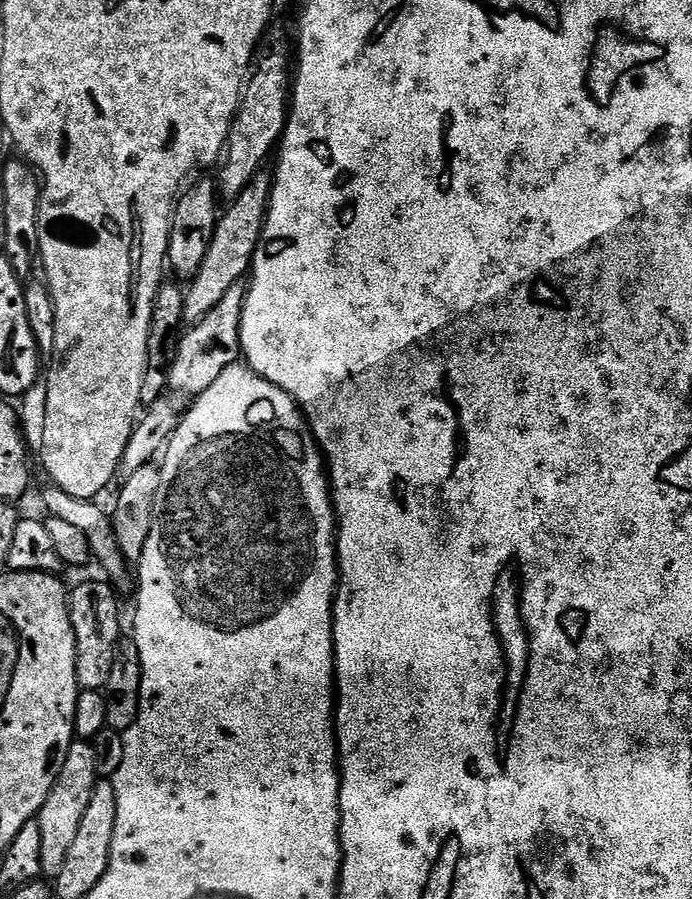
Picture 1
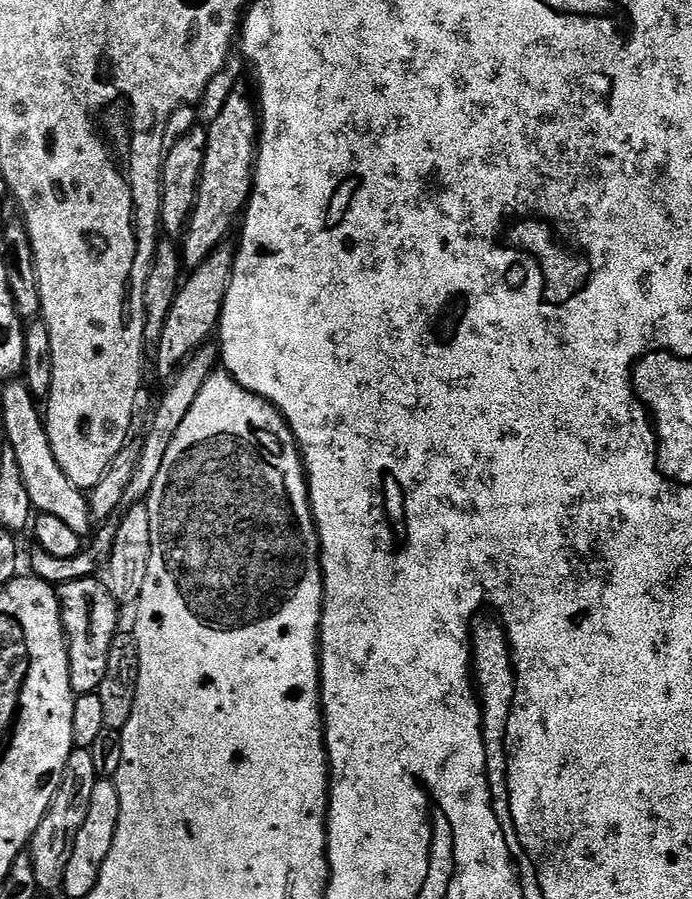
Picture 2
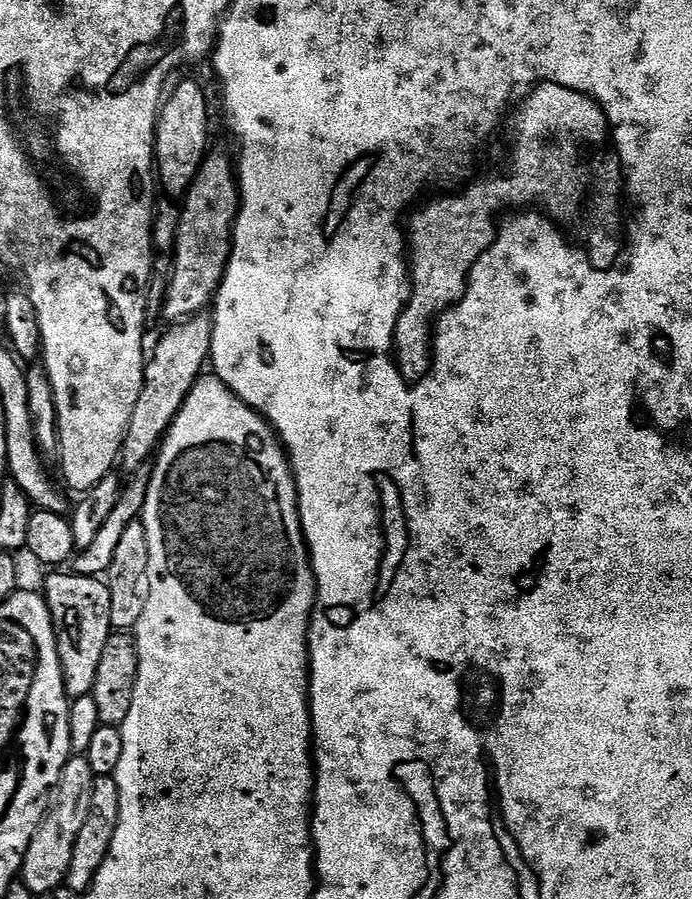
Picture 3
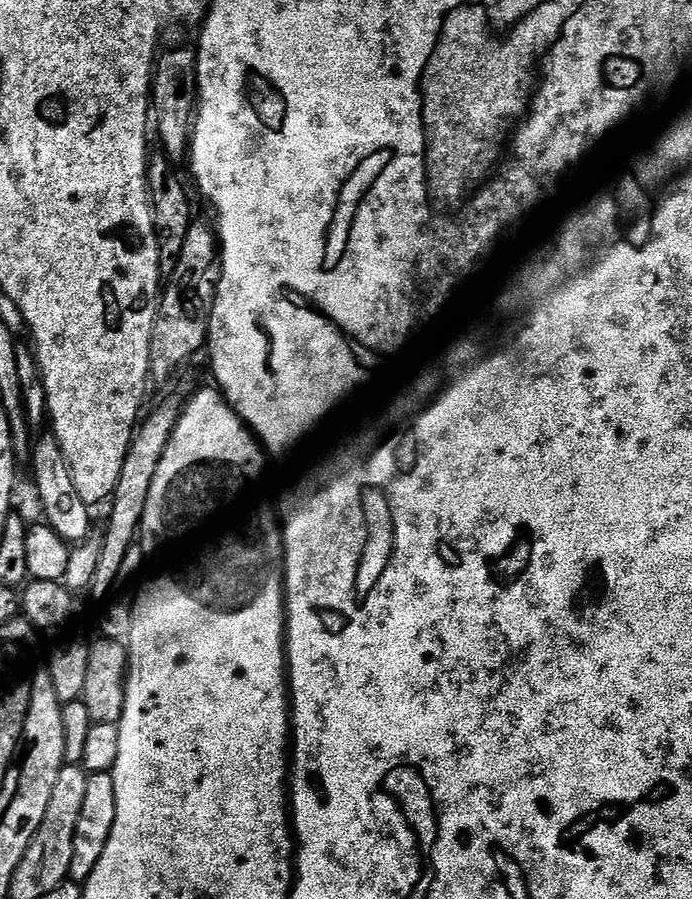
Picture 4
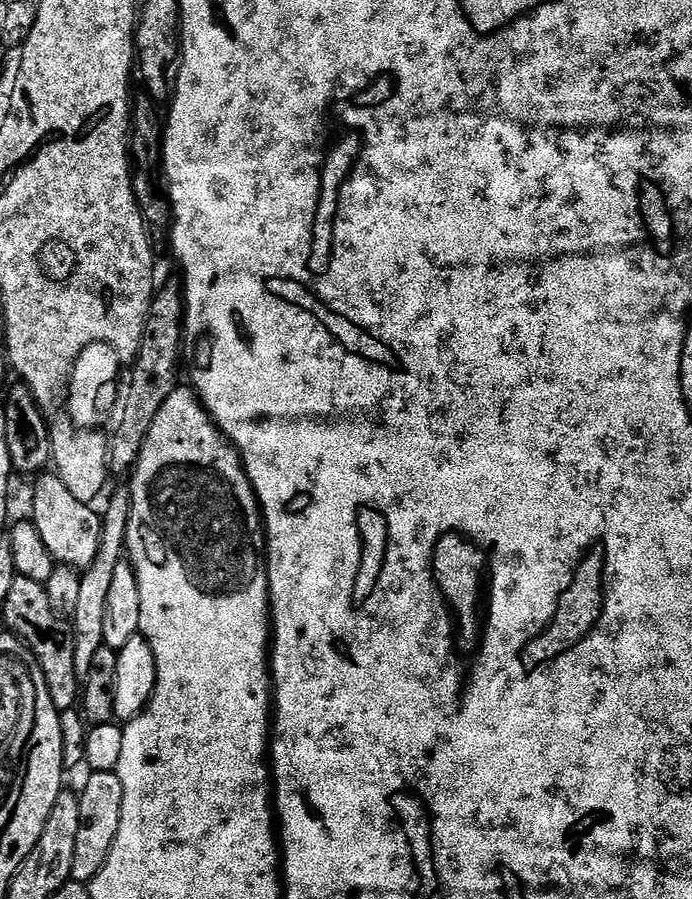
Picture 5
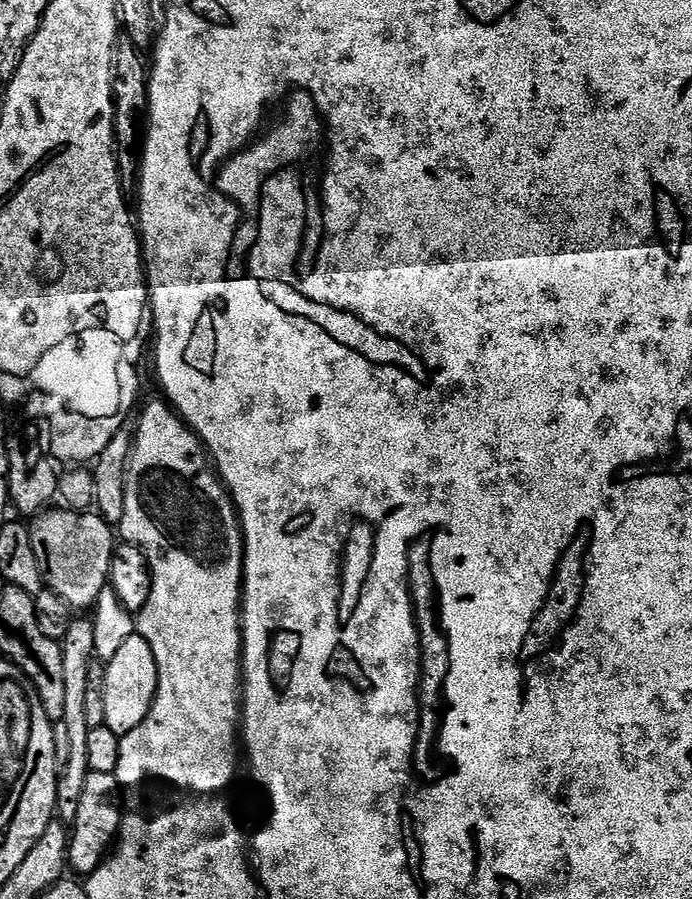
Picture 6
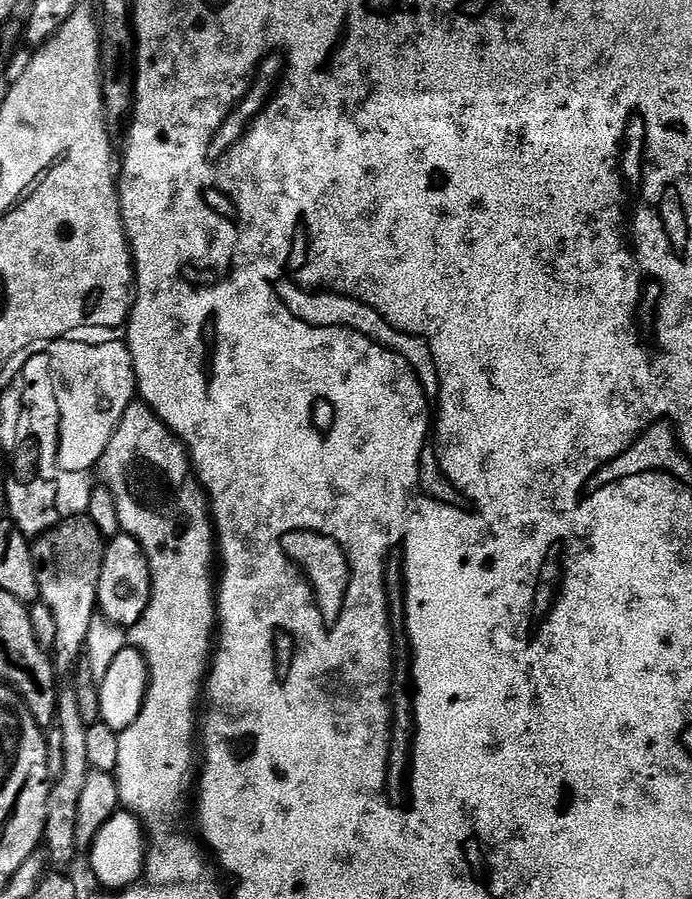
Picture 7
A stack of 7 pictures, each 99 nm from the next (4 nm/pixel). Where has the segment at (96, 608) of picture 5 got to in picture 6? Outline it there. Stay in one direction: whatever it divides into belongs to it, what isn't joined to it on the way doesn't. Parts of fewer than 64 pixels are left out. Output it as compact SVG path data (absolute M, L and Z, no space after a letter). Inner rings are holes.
M88 618L86 620L72 619L70 630L66 630L66 638L60 641L60 649L62 650L62 671L66 681L66 710L62 722L66 726L66 734L70 738L70 758L66 761L66 766L59 773L56 781L56 812L61 821L70 822L78 814L82 786L86 786L86 778L89 774L88 759L86 758L86 745L90 738L86 726L86 682L96 654L92 620Z

